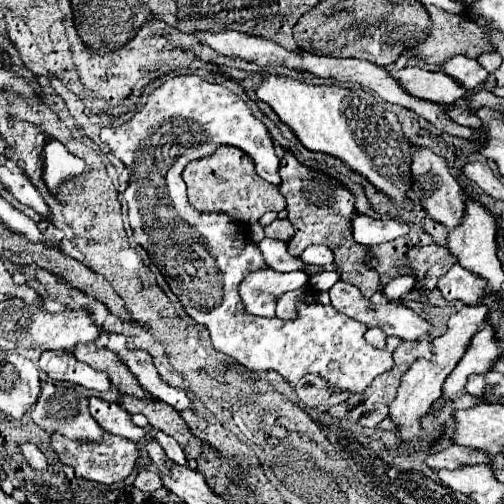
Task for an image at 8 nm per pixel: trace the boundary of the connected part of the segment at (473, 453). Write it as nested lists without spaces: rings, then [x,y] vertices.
[[[448,446],[444,450],[432,452],[426,456],[426,464],[430,468],[446,468],[446,470],[454,470],[460,466],[468,466],[468,464],[488,464],[488,456],[478,452],[478,450],[462,450],[462,446]]]

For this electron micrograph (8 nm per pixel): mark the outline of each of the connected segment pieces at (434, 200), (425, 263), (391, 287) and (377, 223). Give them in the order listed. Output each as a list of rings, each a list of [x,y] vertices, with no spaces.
[[[414,146],[412,148],[412,180],[414,180],[412,192],[422,200],[424,208],[426,208],[426,214],[432,220],[444,224],[450,230],[460,226],[460,222],[464,218],[464,200],[466,198],[464,198],[464,192],[462,192],[460,184],[448,172],[448,166],[446,166],[444,158],[440,158],[438,154],[434,154],[428,148]]]
[[[438,244],[420,246],[408,252],[408,266],[416,276],[416,290],[420,290],[420,294],[434,290],[438,278],[446,274],[456,262],[458,258],[450,254],[446,246]]]
[[[398,276],[384,288],[384,296],[388,300],[398,300],[402,294],[410,292],[414,288],[414,278],[412,276]]]
[[[356,214],[352,218],[352,232],[357,243],[372,247],[405,236],[409,232],[409,226],[390,218],[380,220],[380,218],[368,218]]]

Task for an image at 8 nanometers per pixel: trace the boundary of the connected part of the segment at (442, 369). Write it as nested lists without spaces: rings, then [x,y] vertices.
[[[464,306],[460,312],[450,316],[446,322],[446,332],[442,332],[440,336],[436,336],[432,340],[432,346],[434,346],[432,360],[424,360],[424,358],[416,360],[408,368],[408,372],[402,376],[398,394],[390,406],[390,418],[394,420],[394,424],[398,428],[400,440],[410,442],[416,436],[422,436],[420,418],[426,416],[432,410],[432,402],[442,396],[442,382],[448,378],[450,370],[454,370],[454,366],[460,362],[462,354],[470,346],[470,340],[480,330],[482,322],[486,322],[486,314],[488,314],[486,306]]]

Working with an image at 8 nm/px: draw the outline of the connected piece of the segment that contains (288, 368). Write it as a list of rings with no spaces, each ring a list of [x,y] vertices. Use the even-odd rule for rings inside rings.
[[[170,76],[162,86],[150,92],[146,104],[130,122],[120,128],[102,128],[100,140],[150,142],[150,146],[138,154],[138,166],[130,170],[130,186],[124,192],[134,240],[150,254],[158,270],[162,270],[162,276],[188,316],[208,328],[216,350],[234,356],[248,370],[276,370],[292,384],[314,372],[350,392],[364,390],[378,374],[394,366],[392,350],[402,342],[400,338],[388,336],[384,350],[370,346],[364,340],[368,328],[332,306],[316,304],[316,292],[308,284],[284,292],[278,298],[278,316],[282,320],[258,318],[242,310],[244,306],[238,294],[240,282],[250,272],[268,268],[268,264],[260,248],[250,240],[246,224],[224,212],[212,214],[192,208],[182,180],[186,164],[196,160],[196,156],[210,156],[218,146],[236,146],[252,158],[260,178],[274,182],[274,186],[280,184],[280,160],[274,152],[272,136],[234,92],[210,84],[202,76]],[[298,304],[314,306],[302,306],[298,318]],[[286,318],[296,320],[288,322]]]

